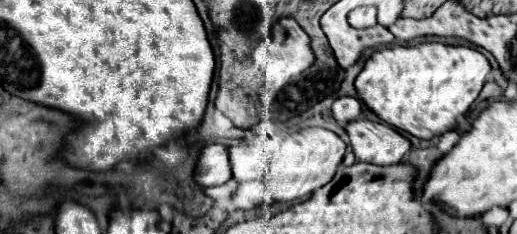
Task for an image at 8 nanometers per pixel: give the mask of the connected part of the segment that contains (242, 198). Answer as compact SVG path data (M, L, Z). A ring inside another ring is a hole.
M260 179L240 183L240 187L234 193L234 201L240 209L254 209L258 205L270 205L272 203L272 199L266 191L266 183L262 183Z

